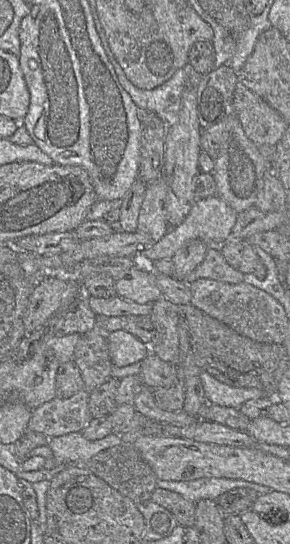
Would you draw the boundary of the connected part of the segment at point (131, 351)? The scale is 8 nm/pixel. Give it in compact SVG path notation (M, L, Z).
M109 317L104 333L107 335L111 362L116 367L141 362L151 352L149 345L123 330L123 326L124 317Z

